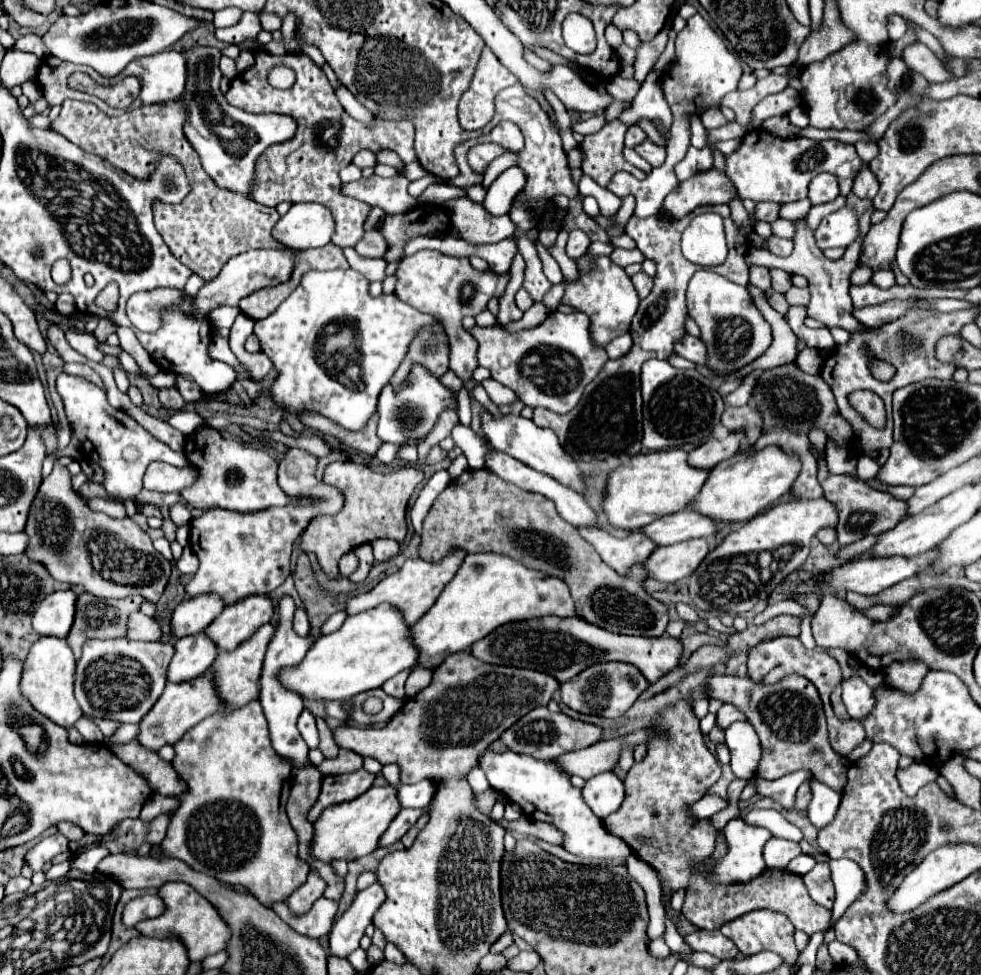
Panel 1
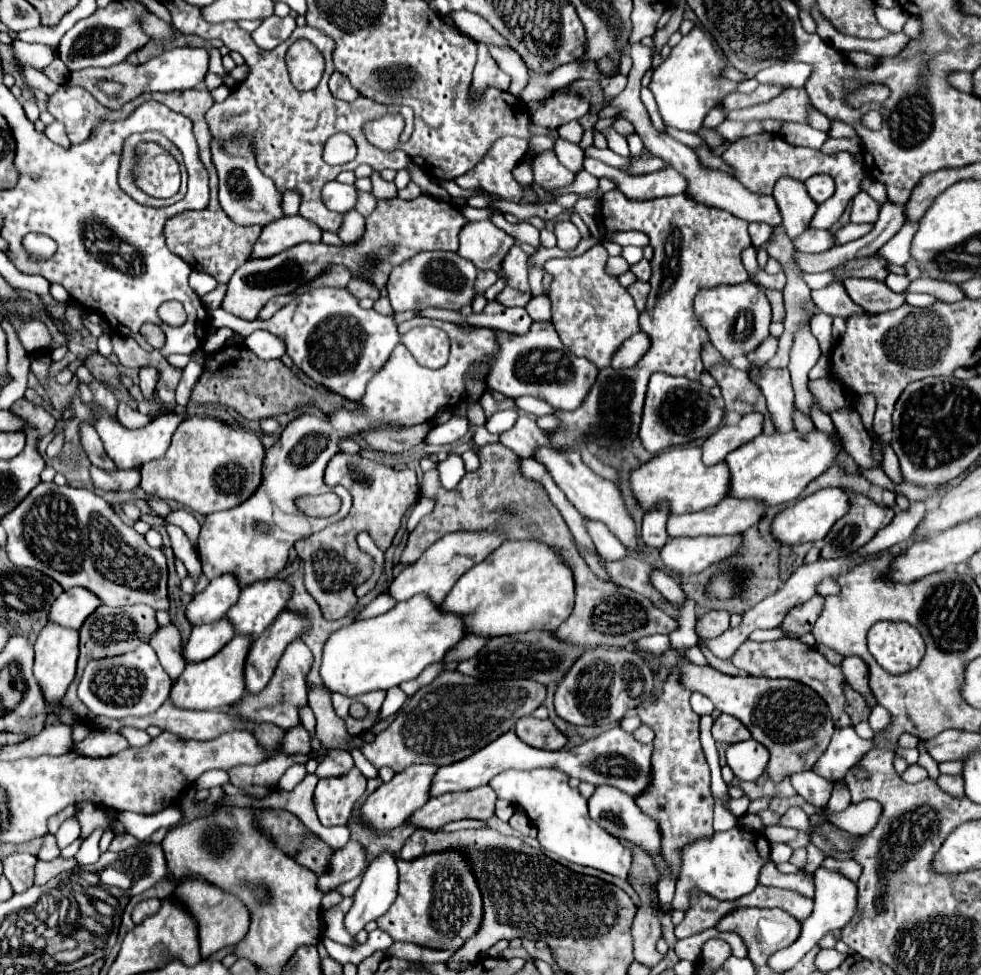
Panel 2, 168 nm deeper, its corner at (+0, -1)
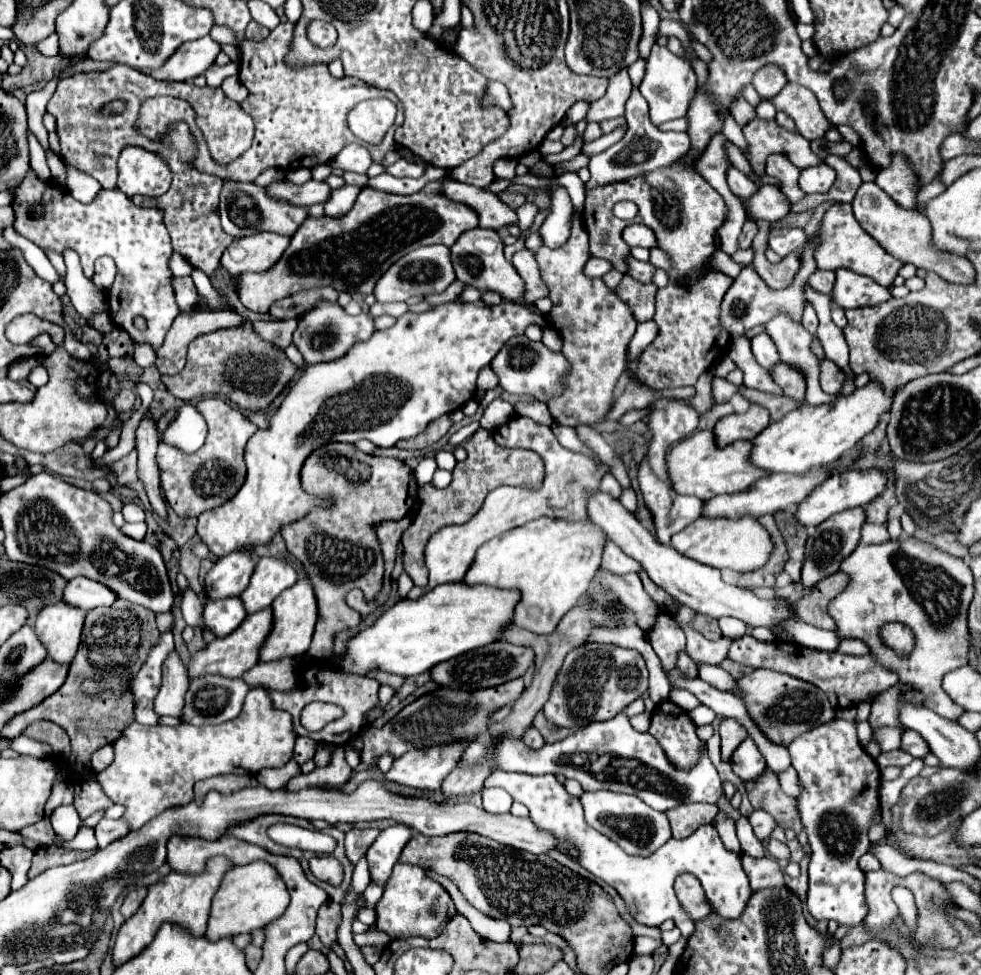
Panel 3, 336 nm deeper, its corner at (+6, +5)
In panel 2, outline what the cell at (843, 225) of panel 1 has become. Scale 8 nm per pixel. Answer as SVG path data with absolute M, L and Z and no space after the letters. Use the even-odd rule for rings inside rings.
M808 229L804 231L804 235L798 235L792 241L794 251L800 251L800 253L822 253L822 251L828 251L832 245L834 245L834 235L822 229Z

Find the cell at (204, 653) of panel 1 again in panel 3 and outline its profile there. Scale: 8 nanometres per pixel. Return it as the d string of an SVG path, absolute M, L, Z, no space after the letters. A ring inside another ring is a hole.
M228 597L222 601L208 601L204 607L204 623L210 633L216 635L216 639L226 637L232 633L242 619L246 617L246 611L242 611L240 597Z

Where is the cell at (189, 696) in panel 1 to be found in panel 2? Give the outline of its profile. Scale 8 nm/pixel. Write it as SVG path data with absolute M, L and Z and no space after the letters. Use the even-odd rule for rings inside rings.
M236 635L214 657L210 657L206 661L198 661L198 663L188 663L186 671L180 675L180 679L172 687L170 699L174 701L174 705L178 705L182 709L208 711L208 709L220 709L220 707L224 709L224 707L236 703L246 691L244 663L246 663L246 655L250 651L252 641L254 641L252 635Z

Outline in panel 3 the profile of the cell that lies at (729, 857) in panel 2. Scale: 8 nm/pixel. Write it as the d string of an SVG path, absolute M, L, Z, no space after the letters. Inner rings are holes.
M492 771L492 775L486 779L484 787L502 787L506 789L514 801L520 801L528 807L530 819L540 831L552 833L558 837L556 843L566 847L576 847L578 855L576 861L594 873L596 877L604 879L608 885L612 885L626 901L630 913L636 917L638 923L644 925L662 925L666 919L674 919L674 923L680 927L682 935L688 939L695 930L697 921L691 919L678 905L678 899L674 895L674 879L678 873L690 871L694 873L700 883L704 885L706 897L712 901L712 907L718 915L726 919L734 919L742 913L746 907L746 901L752 895L752 889L748 885L748 877L742 869L742 857L740 853L728 851L718 835L718 831L712 825L698 827L690 837L686 839L670 839L666 841L656 853L650 857L638 857L638 855L626 855L614 841L586 825L582 815L582 805L578 797L572 797L562 783L556 781L554 775L526 775L526 773L508 773L508 771Z

